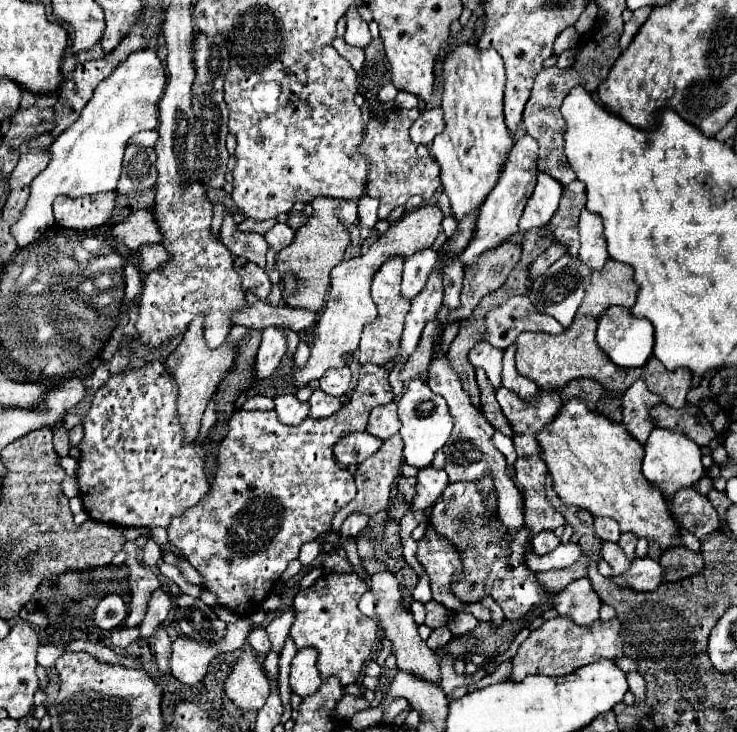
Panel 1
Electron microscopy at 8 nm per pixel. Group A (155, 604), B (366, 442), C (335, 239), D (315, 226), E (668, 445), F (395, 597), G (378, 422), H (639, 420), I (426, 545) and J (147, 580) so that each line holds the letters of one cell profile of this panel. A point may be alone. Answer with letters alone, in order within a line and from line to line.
A
B
C D
E
F
G
H
I
J

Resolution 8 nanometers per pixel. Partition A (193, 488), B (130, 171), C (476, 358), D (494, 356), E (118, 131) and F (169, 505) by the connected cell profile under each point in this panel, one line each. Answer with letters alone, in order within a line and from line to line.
A F
B
C D
E

